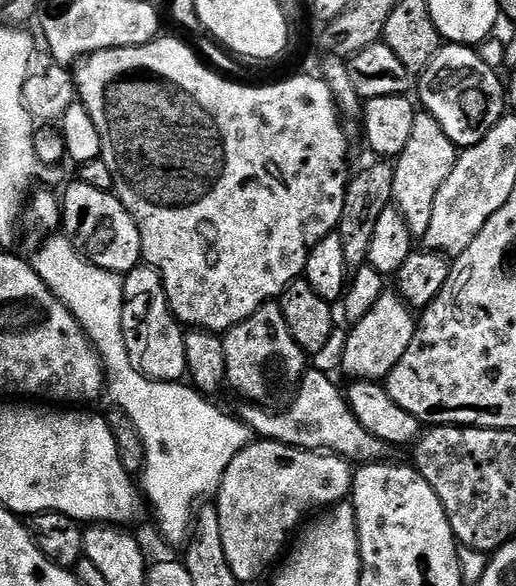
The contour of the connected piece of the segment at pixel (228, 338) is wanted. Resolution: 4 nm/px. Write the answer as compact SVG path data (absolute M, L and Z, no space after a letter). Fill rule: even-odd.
M278 303L263 304L245 322L227 331L223 336L223 345L227 384L233 391L240 392L244 401L275 410L294 400L303 374L308 371L309 356L301 350L301 346L297 346L293 334L289 334L285 314Z

